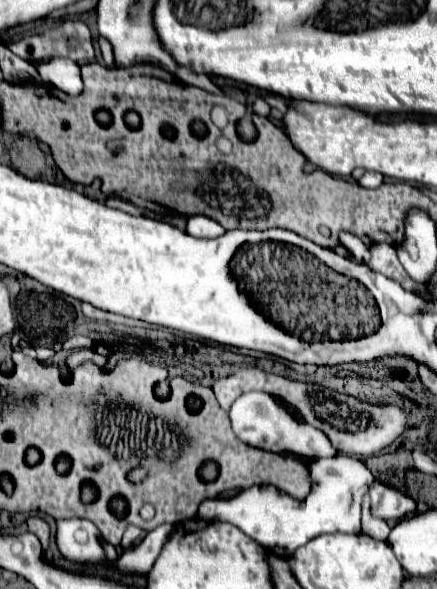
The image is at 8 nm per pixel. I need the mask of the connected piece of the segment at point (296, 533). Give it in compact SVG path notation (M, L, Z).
M336 455L330 459L310 461L314 487L304 501L270 487L254 485L230 499L206 499L200 505L200 517L206 521L226 521L236 525L248 537L258 541L274 555L292 555L298 547L324 533L358 533L360 531L360 505L362 497L374 483L374 475L360 459Z

